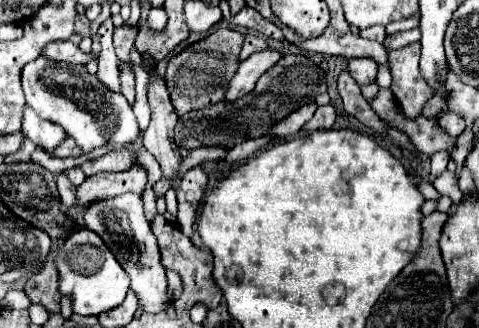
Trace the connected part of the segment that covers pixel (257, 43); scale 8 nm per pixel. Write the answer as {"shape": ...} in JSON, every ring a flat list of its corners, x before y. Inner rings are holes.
{"shape":[[248,34,246,36,246,42,244,42,244,48,242,48,242,54,240,54,240,60,246,60,254,52,260,52,260,50,266,50,266,48,268,48,268,44,266,44,264,38,258,38,254,34]]}

